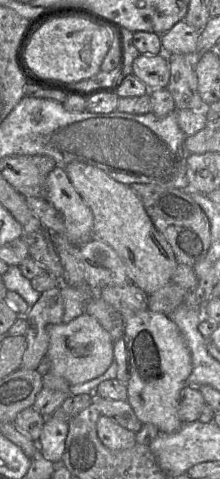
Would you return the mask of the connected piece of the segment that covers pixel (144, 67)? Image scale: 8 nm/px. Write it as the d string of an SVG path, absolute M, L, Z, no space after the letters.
M141 54L133 62L132 74L150 90L167 88L170 80L170 65L166 54Z

